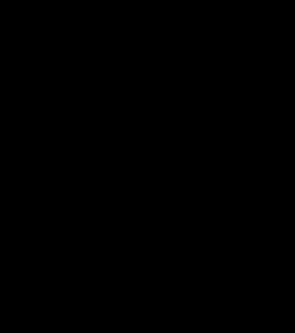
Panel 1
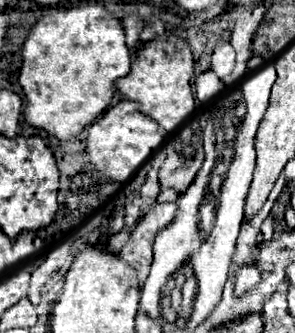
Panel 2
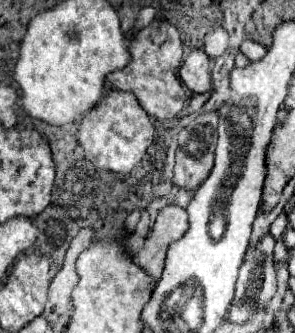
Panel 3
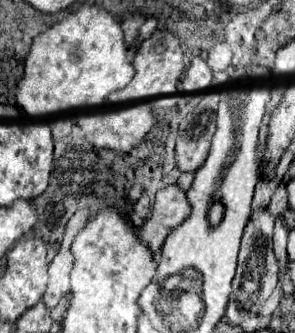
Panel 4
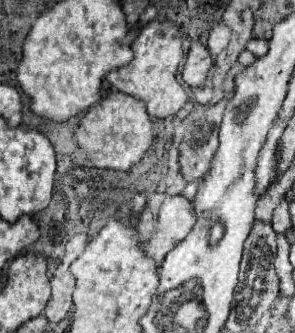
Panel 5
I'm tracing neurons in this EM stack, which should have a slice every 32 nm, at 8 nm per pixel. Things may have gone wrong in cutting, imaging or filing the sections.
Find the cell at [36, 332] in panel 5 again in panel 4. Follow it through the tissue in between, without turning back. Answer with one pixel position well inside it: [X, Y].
[38, 320]

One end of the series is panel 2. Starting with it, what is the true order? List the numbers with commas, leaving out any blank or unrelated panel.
2, 3, 4, 5

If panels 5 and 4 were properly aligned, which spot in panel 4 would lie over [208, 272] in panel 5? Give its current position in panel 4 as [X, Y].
[207, 261]

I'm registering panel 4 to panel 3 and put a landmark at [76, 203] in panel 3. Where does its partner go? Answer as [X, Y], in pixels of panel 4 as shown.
[74, 183]

